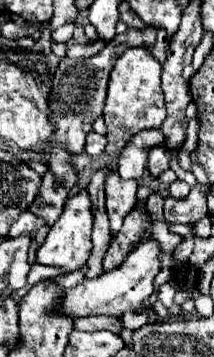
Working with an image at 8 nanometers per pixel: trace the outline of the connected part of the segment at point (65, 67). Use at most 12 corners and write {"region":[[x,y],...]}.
{"region":[[127,29],[101,53],[63,59],[49,95],[49,147],[85,151],[109,73],[129,47],[165,63],[169,37]]}

